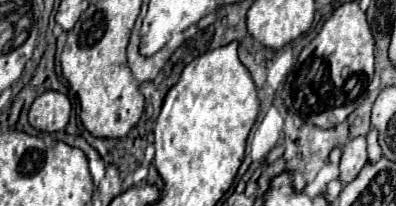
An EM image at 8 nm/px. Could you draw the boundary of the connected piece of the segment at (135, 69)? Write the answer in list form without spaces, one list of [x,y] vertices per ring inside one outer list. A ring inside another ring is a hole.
[[[140,19],[132,31],[132,37],[130,37],[130,45],[128,45],[128,67],[132,71],[132,77],[138,81],[138,83],[144,83],[144,81],[152,81],[160,69],[164,67],[164,63],[170,59],[172,55],[172,43],[166,43],[164,49],[160,49],[158,53],[150,55],[150,57],[142,57],[138,53],[138,29],[140,29]]]

